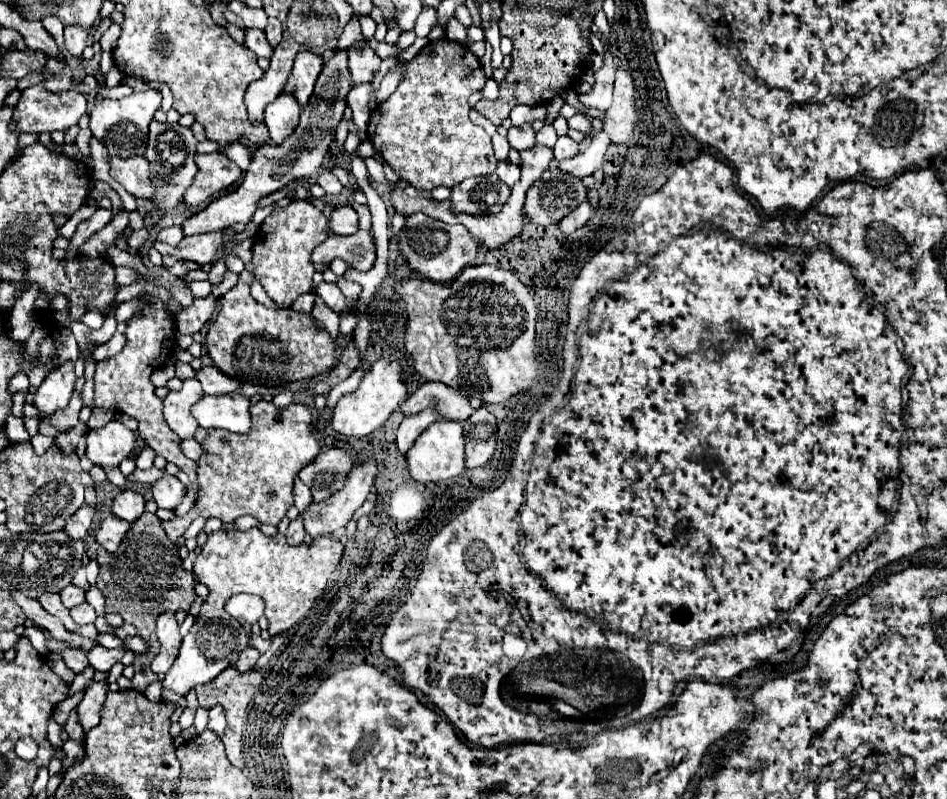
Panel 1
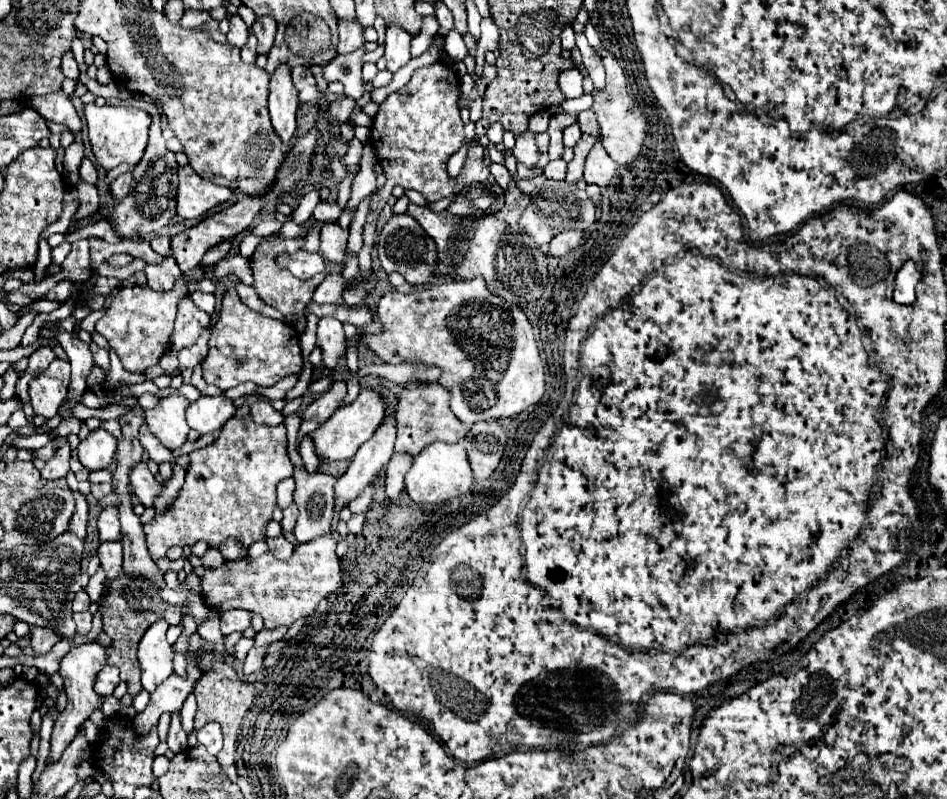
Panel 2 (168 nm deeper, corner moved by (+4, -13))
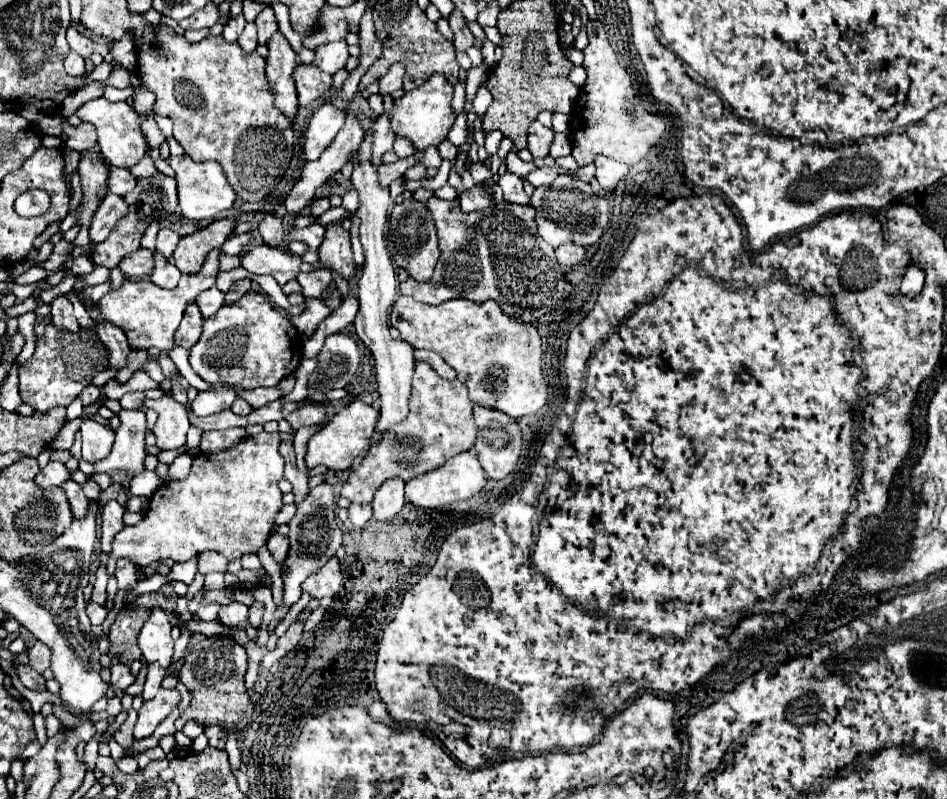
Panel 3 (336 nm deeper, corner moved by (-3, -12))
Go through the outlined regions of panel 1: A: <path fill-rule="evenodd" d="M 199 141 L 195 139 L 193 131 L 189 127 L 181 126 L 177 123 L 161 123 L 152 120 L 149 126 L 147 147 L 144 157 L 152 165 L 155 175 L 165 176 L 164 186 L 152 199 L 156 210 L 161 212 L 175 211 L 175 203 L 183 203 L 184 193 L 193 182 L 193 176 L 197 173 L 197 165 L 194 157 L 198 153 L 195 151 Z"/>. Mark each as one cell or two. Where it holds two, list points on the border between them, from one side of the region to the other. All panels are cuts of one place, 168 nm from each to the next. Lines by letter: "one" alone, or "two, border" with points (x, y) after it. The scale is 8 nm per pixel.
A: one

